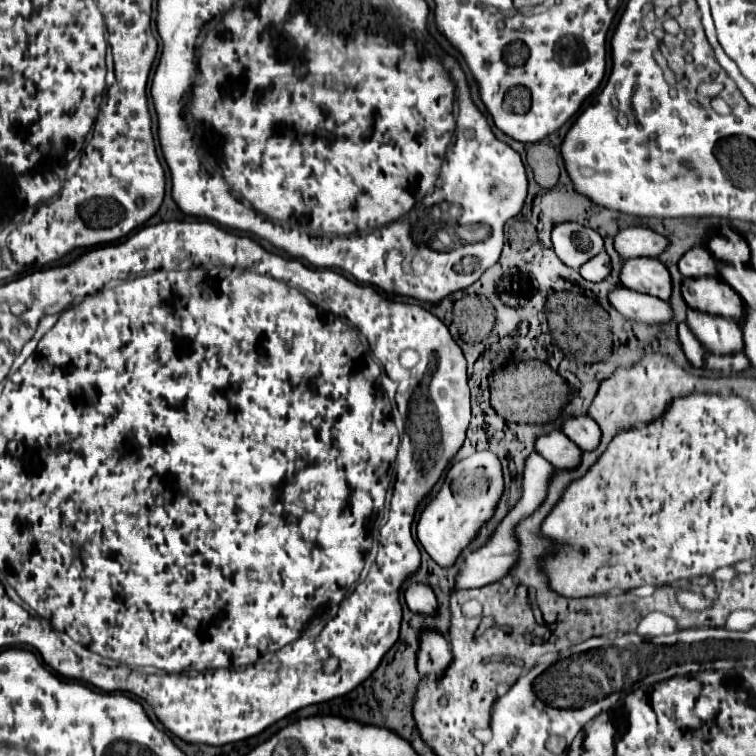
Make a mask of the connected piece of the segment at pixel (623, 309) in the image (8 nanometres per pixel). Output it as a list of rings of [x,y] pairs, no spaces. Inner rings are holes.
[[[617,287],[609,291],[609,303],[621,315],[629,319],[639,319],[641,323],[655,325],[655,323],[665,323],[667,319],[671,319],[671,307],[667,307],[667,301],[631,291],[627,287]]]

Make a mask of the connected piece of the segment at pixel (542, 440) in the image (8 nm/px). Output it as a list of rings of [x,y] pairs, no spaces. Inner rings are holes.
[[[547,431],[535,437],[535,451],[545,457],[551,465],[571,469],[579,463],[581,459],[581,449],[567,439],[561,431]]]

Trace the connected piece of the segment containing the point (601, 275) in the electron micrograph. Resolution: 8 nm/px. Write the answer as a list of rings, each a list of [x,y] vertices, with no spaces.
[[[601,251],[599,255],[595,255],[593,259],[589,259],[587,263],[581,265],[579,275],[581,275],[583,279],[587,279],[587,281],[597,283],[597,281],[603,281],[603,279],[609,275],[609,271],[611,271],[609,267],[611,267],[609,255],[607,255],[605,251]]]

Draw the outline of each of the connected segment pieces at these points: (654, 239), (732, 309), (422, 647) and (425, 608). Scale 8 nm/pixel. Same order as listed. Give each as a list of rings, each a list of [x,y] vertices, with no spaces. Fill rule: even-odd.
[[[627,227],[621,229],[615,237],[615,251],[623,259],[631,257],[657,257],[667,247],[667,239],[647,227]]]
[[[717,277],[683,279],[681,285],[683,299],[689,307],[703,307],[703,311],[719,311],[719,315],[731,315],[739,319],[743,315],[743,301],[727,283]]]
[[[421,629],[419,651],[417,651],[419,673],[421,675],[429,675],[429,673],[443,675],[449,663],[451,663],[451,651],[447,649],[445,635],[435,629]]]
[[[409,583],[405,589],[405,601],[411,611],[433,615],[437,609],[437,599],[435,593],[429,585],[425,583]]]

